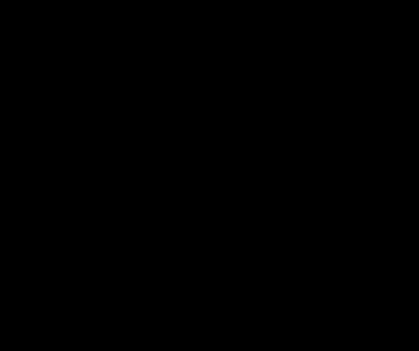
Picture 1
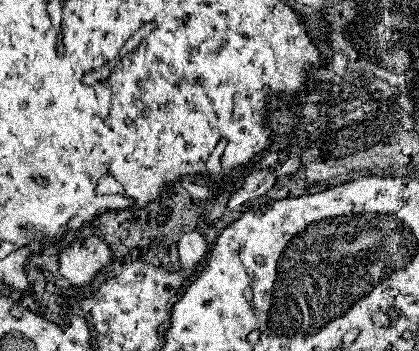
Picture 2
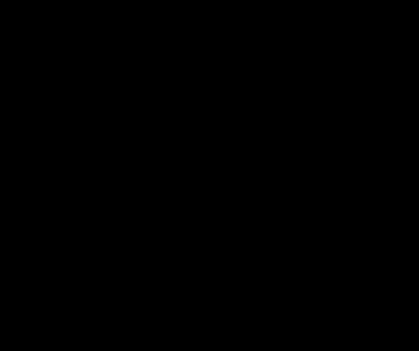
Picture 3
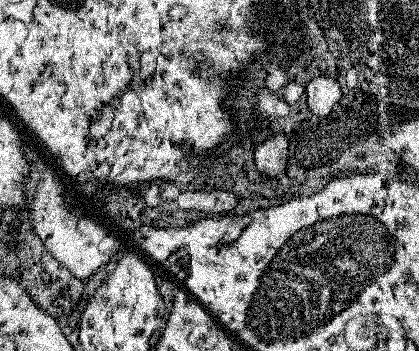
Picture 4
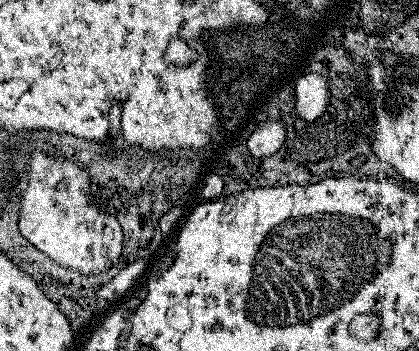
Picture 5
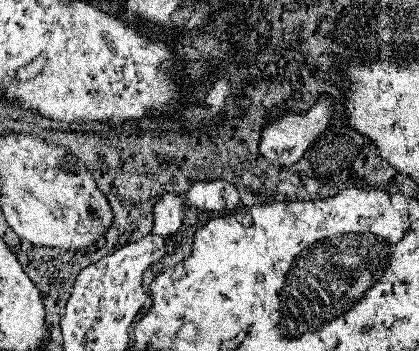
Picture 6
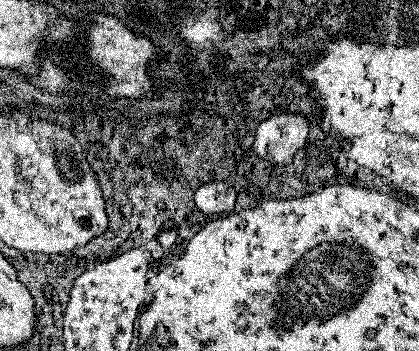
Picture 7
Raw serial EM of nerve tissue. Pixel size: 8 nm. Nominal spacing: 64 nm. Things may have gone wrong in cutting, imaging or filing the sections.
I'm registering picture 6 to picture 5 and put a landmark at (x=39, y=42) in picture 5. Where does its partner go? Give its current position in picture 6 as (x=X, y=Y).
(x=36, y=28)

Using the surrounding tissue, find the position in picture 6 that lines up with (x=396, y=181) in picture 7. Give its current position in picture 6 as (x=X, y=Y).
(x=417, y=182)

